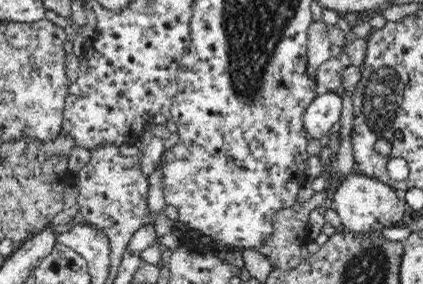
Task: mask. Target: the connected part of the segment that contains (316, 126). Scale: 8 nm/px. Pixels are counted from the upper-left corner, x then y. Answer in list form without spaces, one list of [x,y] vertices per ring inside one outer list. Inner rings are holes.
[[[320,90],[303,111],[303,127],[311,139],[328,136],[340,124],[342,98],[339,91]]]

